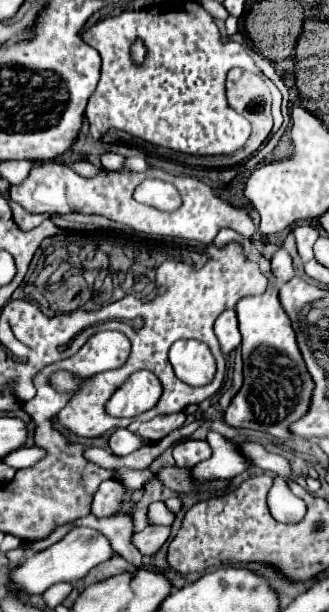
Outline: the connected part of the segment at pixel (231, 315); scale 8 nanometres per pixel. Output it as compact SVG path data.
M227 309L221 313L221 317L215 321L215 335L221 343L223 353L229 353L231 349L239 347L241 333L239 333L235 309Z

